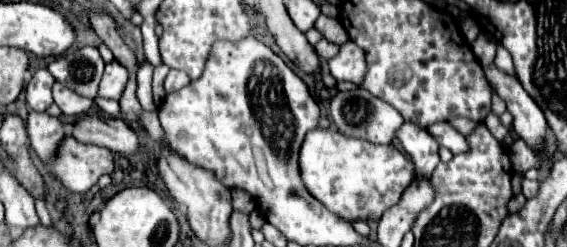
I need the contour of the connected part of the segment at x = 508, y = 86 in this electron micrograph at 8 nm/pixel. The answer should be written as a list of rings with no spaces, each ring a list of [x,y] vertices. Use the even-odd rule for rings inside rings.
[[[494,64],[482,66],[488,82],[492,88],[500,94],[500,98],[506,102],[508,112],[514,116],[514,130],[518,136],[522,136],[534,150],[542,146],[542,136],[546,134],[546,118],[538,104],[526,94],[522,84],[516,76],[510,76],[502,70],[498,70]]]

